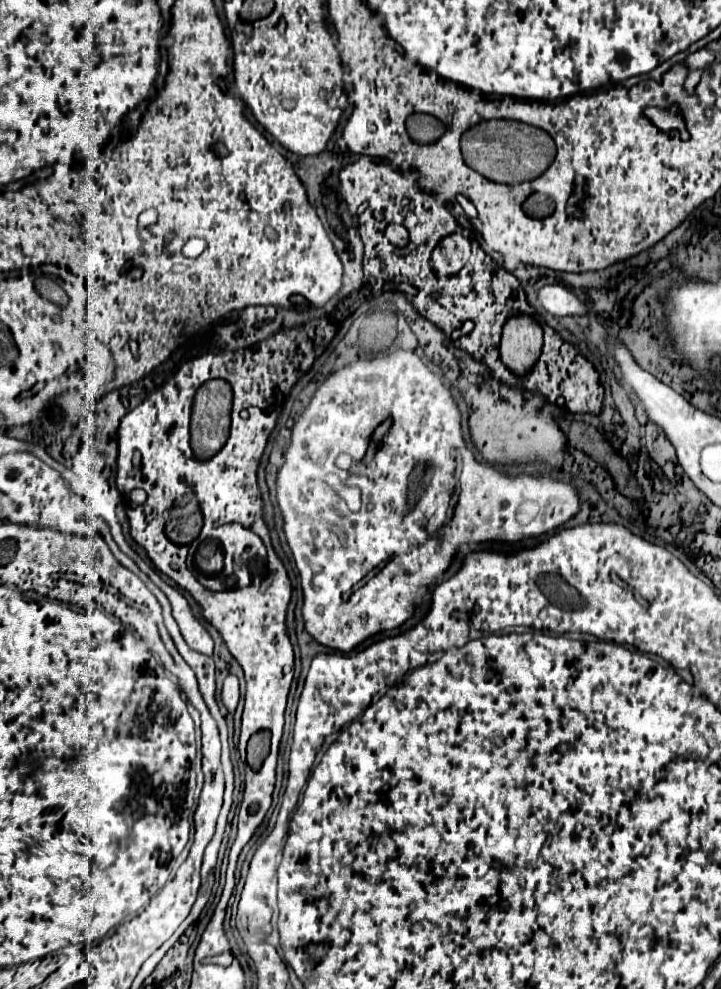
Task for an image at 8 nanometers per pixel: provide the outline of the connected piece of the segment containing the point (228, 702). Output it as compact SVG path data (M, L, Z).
M228 675L224 679L224 687L222 687L220 699L222 699L224 707L228 709L228 713L236 711L236 705L238 705L238 677L236 675Z

